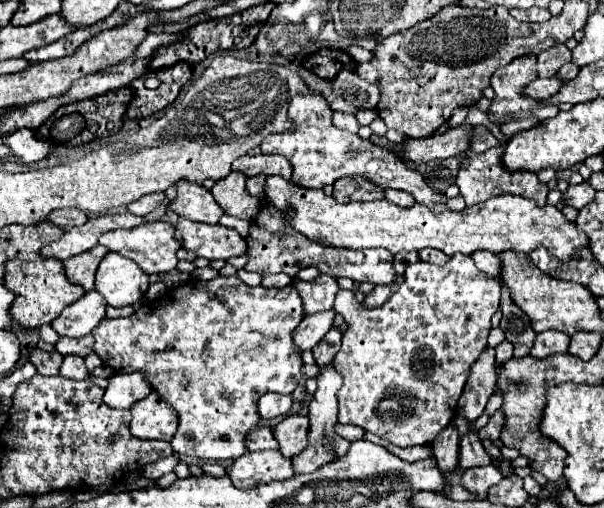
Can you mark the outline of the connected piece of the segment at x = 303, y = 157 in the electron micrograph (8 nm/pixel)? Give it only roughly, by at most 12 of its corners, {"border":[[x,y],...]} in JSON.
{"border":[[296,95],[298,129],[268,135],[292,183],[322,189],[362,175],[416,203],[448,201],[388,147],[332,125],[322,95]]}

